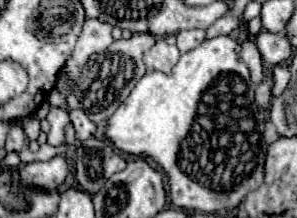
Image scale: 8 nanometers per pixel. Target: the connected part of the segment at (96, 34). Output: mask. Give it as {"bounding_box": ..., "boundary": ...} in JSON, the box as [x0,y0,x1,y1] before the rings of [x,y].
{"bounding_box":[65,18,113,90],"boundary":[[[91,18],[85,20],[83,32],[81,32],[81,36],[77,40],[77,46],[75,46],[75,52],[71,54],[71,58],[65,64],[71,80],[75,82],[71,90],[77,88],[77,84],[81,80],[79,72],[81,72],[83,64],[87,62],[87,58],[93,52],[107,50],[107,46],[111,46],[111,42],[113,42],[113,36],[111,36],[111,26],[109,24],[103,24],[101,20],[91,20]]]}

